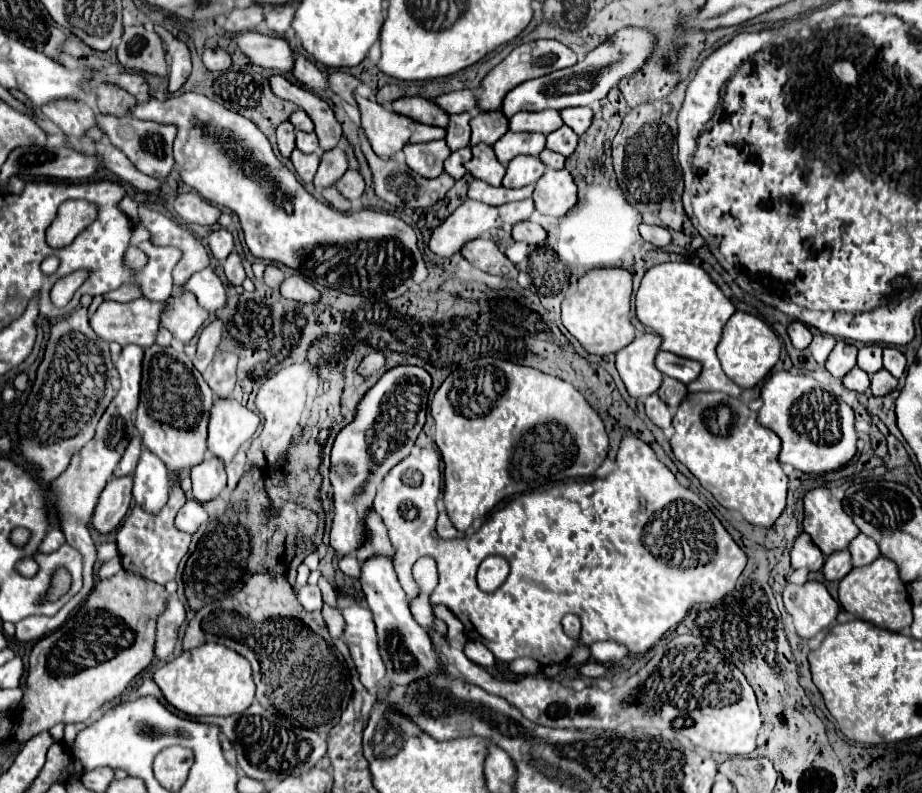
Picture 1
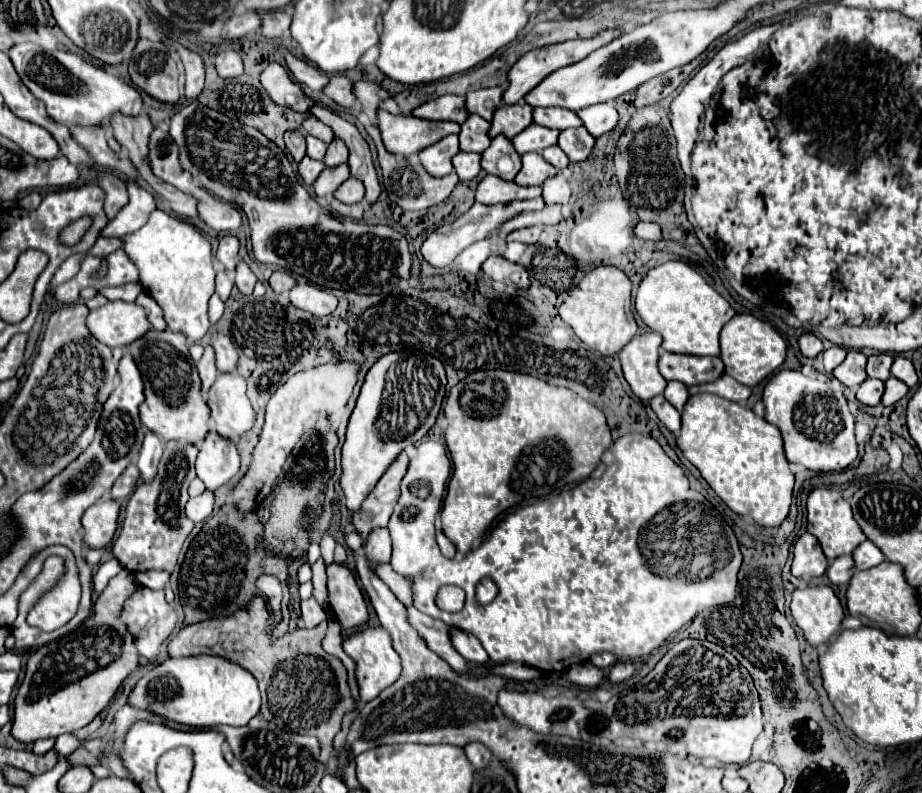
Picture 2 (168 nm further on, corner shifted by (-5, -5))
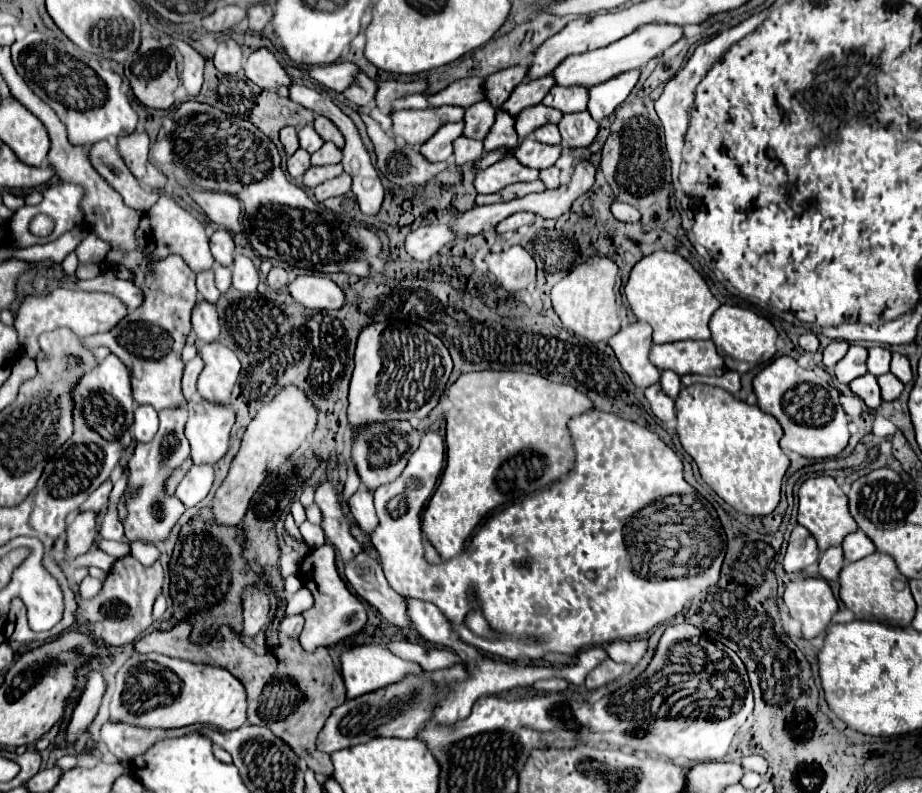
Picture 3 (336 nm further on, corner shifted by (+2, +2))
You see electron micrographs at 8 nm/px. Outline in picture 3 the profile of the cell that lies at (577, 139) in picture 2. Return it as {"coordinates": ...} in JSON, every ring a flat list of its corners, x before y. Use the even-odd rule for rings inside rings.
{"coordinates":[[584,110,578,114,564,116,558,124,558,130,562,142,568,144,570,148,586,148,592,144,592,140,598,134,598,122,594,122,590,114]]}

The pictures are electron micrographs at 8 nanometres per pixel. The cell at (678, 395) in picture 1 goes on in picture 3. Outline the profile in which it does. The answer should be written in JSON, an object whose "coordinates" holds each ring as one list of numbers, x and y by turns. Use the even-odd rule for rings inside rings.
{"coordinates":[[664,370,662,376,660,376,660,386,664,390,664,394,668,394,670,398,676,398,682,384,680,384,680,376,676,372,670,372,670,370]]}

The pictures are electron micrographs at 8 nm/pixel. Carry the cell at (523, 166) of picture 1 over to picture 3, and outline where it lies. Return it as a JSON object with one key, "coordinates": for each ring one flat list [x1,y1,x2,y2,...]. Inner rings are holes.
{"coordinates":[[524,138,522,144,518,146,518,150,514,152,514,156,518,158,520,164,528,166,528,168,536,168,536,170,544,170,554,166,554,162,560,156,562,146,548,146,548,144,538,144,536,140]]}

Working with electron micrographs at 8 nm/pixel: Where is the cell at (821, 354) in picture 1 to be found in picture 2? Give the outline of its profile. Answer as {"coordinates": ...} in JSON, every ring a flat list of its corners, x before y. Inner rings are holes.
{"coordinates":[[829,347,827,351,823,351,823,359,825,359,825,373,831,375,831,371,845,359,847,351,845,347]]}

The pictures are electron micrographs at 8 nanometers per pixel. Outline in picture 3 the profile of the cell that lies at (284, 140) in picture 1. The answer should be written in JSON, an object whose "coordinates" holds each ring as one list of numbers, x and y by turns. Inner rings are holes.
{"coordinates":[[286,126,280,130,280,142,286,150,286,154,294,154,298,150,298,136,296,136,296,128,294,126]]}

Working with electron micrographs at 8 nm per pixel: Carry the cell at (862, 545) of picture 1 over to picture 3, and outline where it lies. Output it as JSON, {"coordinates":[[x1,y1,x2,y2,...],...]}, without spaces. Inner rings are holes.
{"coordinates":[[856,530,850,536,846,536,842,542,842,550,844,550,846,562,856,562,876,552,872,540,868,540,868,536,862,534,862,530]]}

